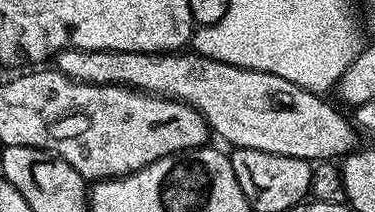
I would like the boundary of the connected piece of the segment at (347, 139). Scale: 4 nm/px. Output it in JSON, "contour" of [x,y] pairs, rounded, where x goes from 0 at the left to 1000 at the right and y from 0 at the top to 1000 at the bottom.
{"contour":[[[163,236],[144,259],[141,311],[208,387],[349,406],[357,425],[384,425],[387,439],[416,443],[424,462],[499,481],[544,557],[555,599],[571,627],[576,613],[616,698],[685,698],[696,717],[821,755],[904,755],[939,722],[952,689],[952,613],[939,561],[928,542],[923,557],[909,524],[891,519],[869,481],[869,458],[824,434],[792,396],[771,396],[771,377],[749,358],[632,321],[621,302],[557,283],[517,245],[368,255],[309,236]]]}

